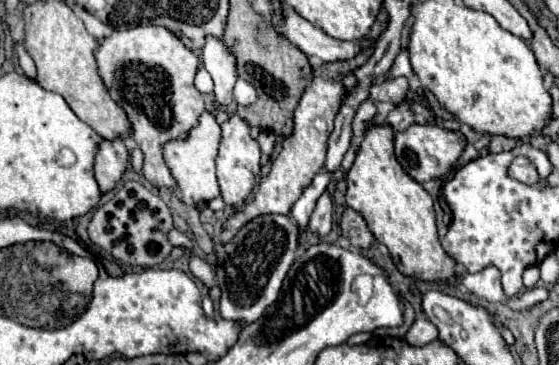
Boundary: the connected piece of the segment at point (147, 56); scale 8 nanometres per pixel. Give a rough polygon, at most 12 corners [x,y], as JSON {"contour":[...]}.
{"contour":[[162,26],[116,30],[96,50],[144,152],[176,190],[162,156],[204,112],[198,56]]}

